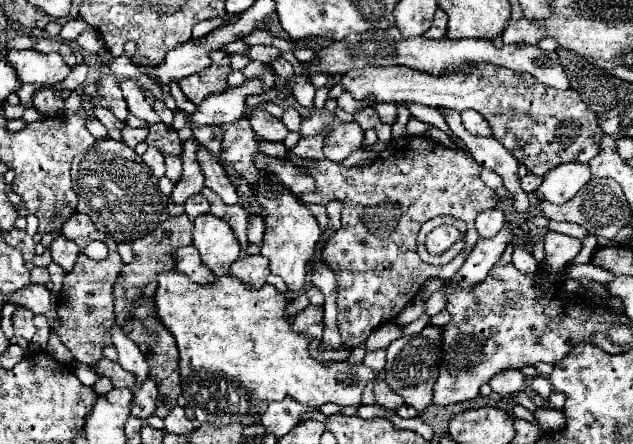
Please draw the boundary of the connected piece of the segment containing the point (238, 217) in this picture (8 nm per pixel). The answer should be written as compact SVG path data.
M204 187L200 193L208 199L210 213L216 215L216 217L220 217L220 219L224 219L232 227L232 231L234 231L236 239L240 241L242 249L246 249L248 247L248 241L246 241L248 215L246 215L246 211L240 205L226 205L226 203L222 203L222 199L216 193L212 193L208 187Z

